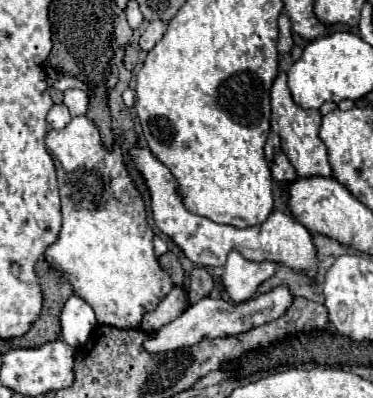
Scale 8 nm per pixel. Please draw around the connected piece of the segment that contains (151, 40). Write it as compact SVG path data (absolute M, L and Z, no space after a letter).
M152 21L150 25L148 25L148 29L142 33L142 37L140 37L140 47L142 47L142 51L150 51L162 37L164 37L164 33L166 33L166 23L164 21Z

